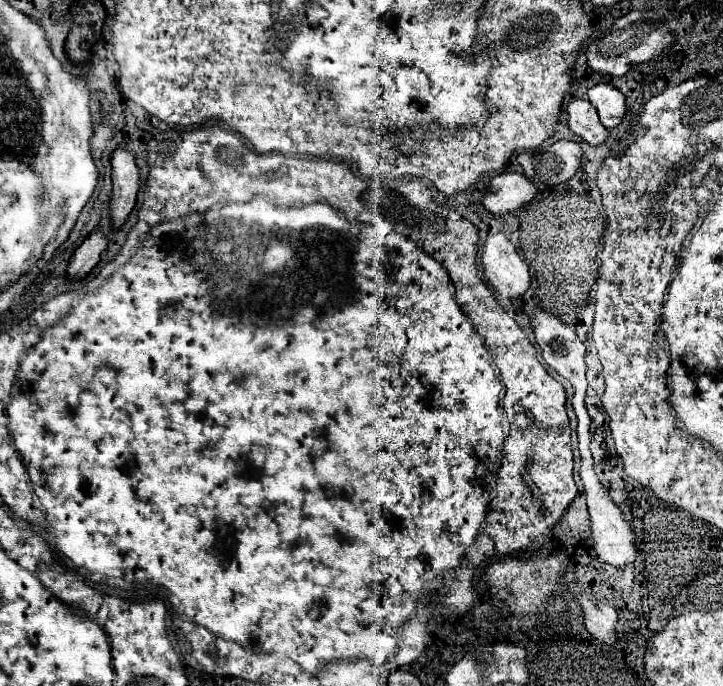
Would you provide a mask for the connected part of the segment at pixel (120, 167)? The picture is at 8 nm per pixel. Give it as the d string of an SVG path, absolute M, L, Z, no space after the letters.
M118 147L110 157L110 165L112 165L112 183L114 183L112 205L110 205L112 227L118 229L126 221L128 213L136 203L136 193L140 187L140 171L136 165L134 151L130 147Z

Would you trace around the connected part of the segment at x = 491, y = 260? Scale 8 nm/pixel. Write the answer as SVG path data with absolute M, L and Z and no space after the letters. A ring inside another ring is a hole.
M494 233L484 241L482 267L488 283L506 297L520 297L530 287L528 265L504 233Z

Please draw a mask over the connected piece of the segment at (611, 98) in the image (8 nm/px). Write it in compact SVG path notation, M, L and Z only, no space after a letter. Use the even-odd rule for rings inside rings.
M600 83L592 89L588 89L588 101L596 107L596 111L600 115L600 123L606 129L620 125L620 121L626 113L626 99L618 89L614 89L612 85Z

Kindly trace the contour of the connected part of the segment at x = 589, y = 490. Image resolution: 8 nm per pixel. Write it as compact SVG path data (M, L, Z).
M582 479L586 501L588 501L588 513L590 513L590 529L594 539L594 551L604 563L624 567L636 559L636 547L634 547L634 533L632 527L624 521L622 511L612 503L608 491L598 479Z

